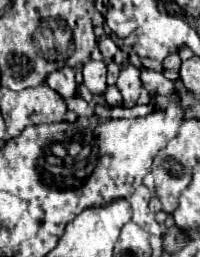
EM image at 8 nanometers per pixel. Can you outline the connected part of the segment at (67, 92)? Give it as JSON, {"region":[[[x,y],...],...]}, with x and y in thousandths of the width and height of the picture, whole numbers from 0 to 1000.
{"region":[[[350,261],[320,268],[270,268],[230,300],[230,331],[250,331],[280,362],[310,377],[370,377],[380,370],[380,323],[370,323],[370,276]]]}

